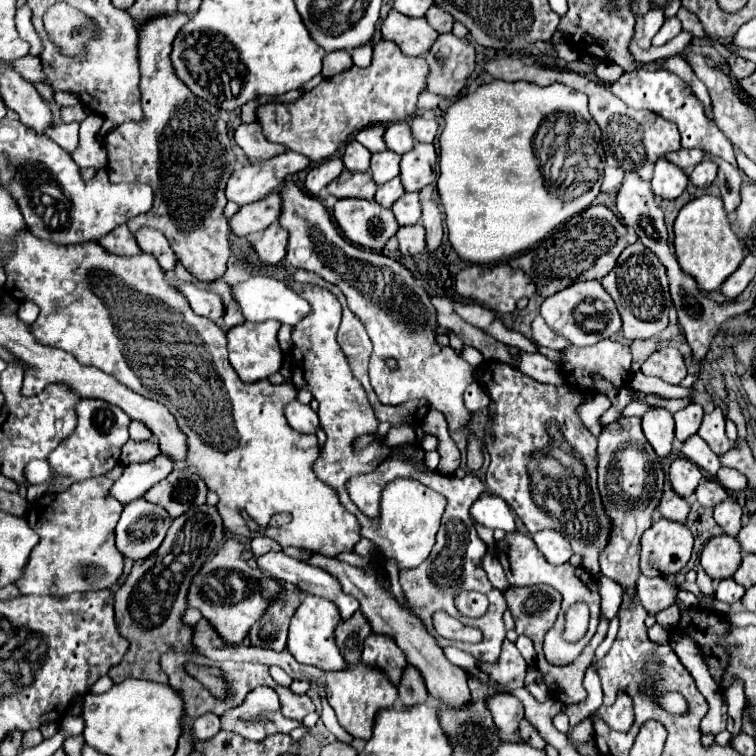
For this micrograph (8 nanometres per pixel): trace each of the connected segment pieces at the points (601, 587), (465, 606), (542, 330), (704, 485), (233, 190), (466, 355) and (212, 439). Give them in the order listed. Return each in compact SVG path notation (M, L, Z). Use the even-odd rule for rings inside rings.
M598 574L596 576L596 584L598 584L598 592L602 596L602 616L612 620L618 614L618 608L622 604L622 586L618 586L614 580L608 580L606 576Z
M464 590L456 596L456 608L466 618L479 618L483 616L489 606L488 599L480 592Z
M536 316L534 322L532 322L532 340L540 346L546 346L546 348L552 348L552 350L566 350L570 346L568 340L556 336L548 324L544 322L542 316Z
M704 478L696 492L694 492L696 500L702 504L702 506L718 506L720 502L724 502L728 498L728 492L724 490L724 486L716 480L710 480L710 478Z
M286 150L272 160L260 164L248 164L236 172L232 172L226 184L226 198L236 202L238 206L256 202L268 196L272 190L278 190L286 176L292 176L310 166L308 156Z
M464 346L464 350L462 350L462 358L464 358L468 364L472 364L472 366L480 366L480 364L484 362L482 352L476 350L476 348L472 348L472 346Z
M28 230L18 234L16 246L16 254L4 266L4 288L14 300L32 300L40 306L40 316L32 324L36 340L66 350L80 364L96 366L102 372L112 374L130 390L164 404L174 414L180 430L188 436L186 466L200 474L208 488L220 496L218 512L228 534L244 536L248 540L262 536L262 532L264 536L274 534L274 540L282 548L308 548L330 558L342 552L354 552L354 546L362 540L356 516L340 506L336 492L312 472L312 464L320 456L316 436L300 434L286 422L284 408L298 394L292 380L284 380L278 386L268 380L252 384L242 382L228 362L226 332L212 320L200 318L192 312L188 300L168 284L152 254L140 252L136 256L116 256L104 252L98 242L58 246L54 242L38 240ZM242 510L246 510L246 514L262 528L250 530L240 514ZM280 512L290 514L290 522L286 526L270 528L270 518Z

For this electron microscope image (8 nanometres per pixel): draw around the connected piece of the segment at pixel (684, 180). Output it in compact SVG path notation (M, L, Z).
M660 158L656 162L654 176L652 176L654 196L664 198L664 200L674 200L684 192L686 184L688 184L688 176L684 170L670 164L666 158Z

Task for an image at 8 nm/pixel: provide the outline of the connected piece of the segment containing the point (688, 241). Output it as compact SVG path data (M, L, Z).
M698 196L692 198L680 212L674 222L674 248L676 258L680 260L680 268L694 276L696 284L700 284L702 292L712 292L722 286L722 282L738 268L744 258L742 244L722 208L722 200L718 196Z

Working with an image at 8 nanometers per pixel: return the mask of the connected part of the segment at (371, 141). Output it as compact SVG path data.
M372 124L372 126L364 128L364 130L360 130L356 134L356 140L374 154L374 152L386 150L386 144L384 144L382 136L384 136L384 124Z

